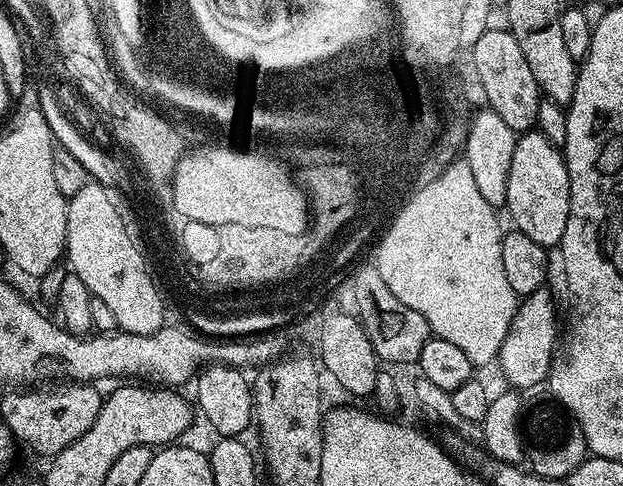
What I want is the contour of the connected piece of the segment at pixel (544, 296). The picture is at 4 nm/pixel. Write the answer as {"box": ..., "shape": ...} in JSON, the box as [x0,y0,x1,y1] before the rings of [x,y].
{"box":[497,289,561,388],"shape":[[[547,289],[534,291],[520,302],[497,360],[497,367],[503,370],[503,375],[512,383],[512,388],[535,387],[542,379],[544,382],[550,376],[551,361],[555,357],[560,335],[561,323],[559,327],[555,303]]]}

